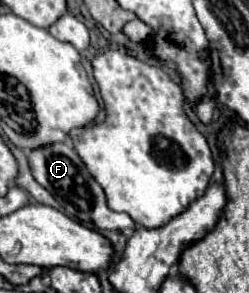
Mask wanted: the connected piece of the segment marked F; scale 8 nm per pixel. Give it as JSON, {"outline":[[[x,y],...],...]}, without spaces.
{"outline":[[[55,142],[51,146],[39,146],[39,150],[31,150],[29,166],[31,166],[33,178],[55,196],[55,200],[61,204],[67,216],[77,218],[85,224],[91,224],[99,230],[123,230],[127,226],[133,226],[133,220],[127,214],[115,212],[107,206],[103,188],[95,182],[95,178],[81,162],[79,154],[67,142]]]}

